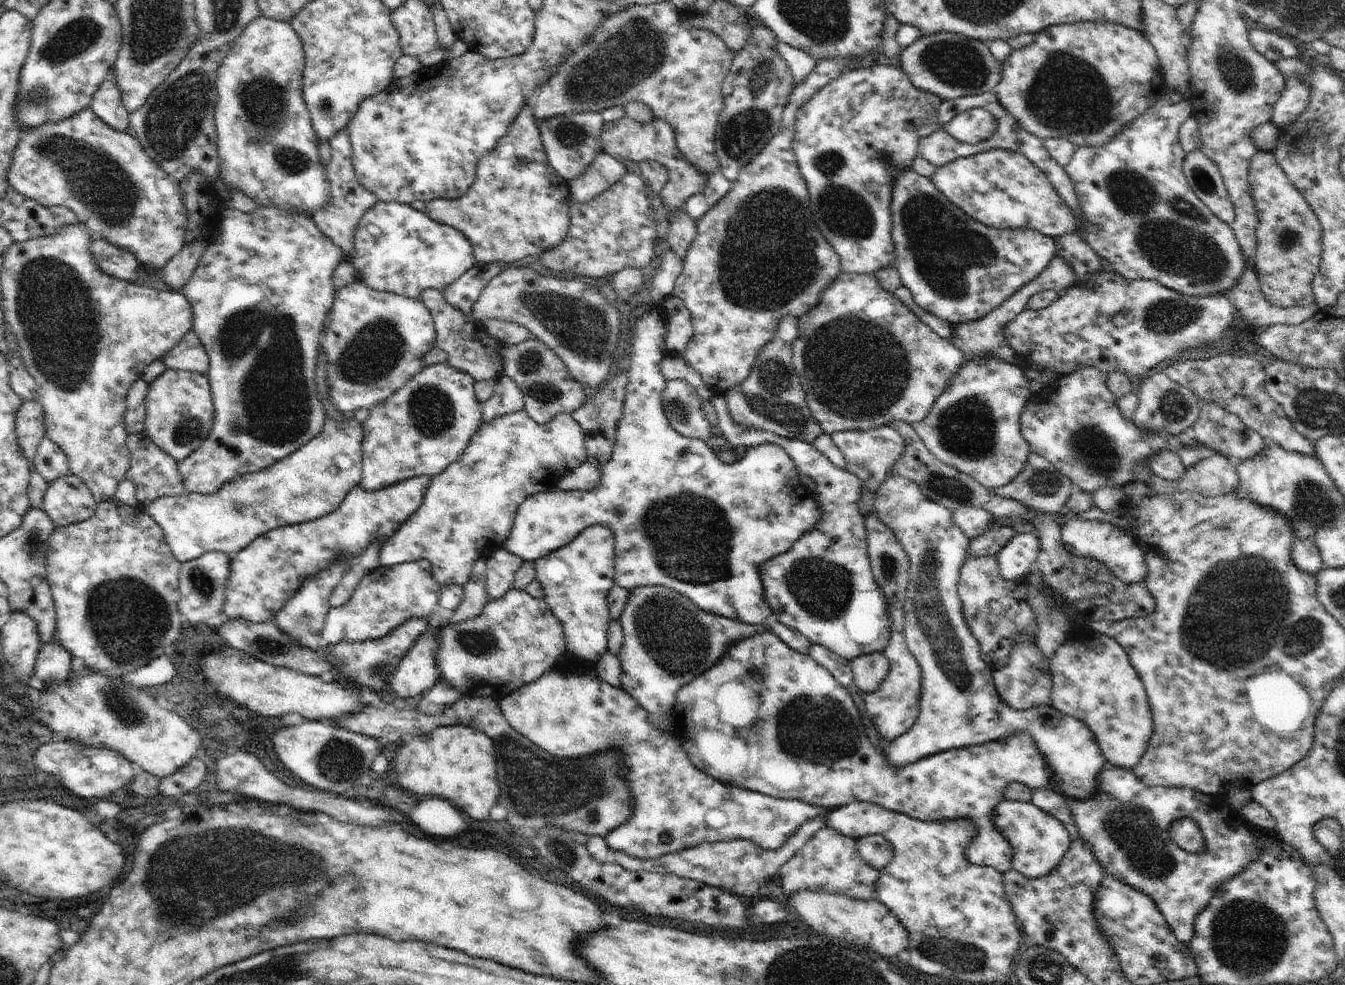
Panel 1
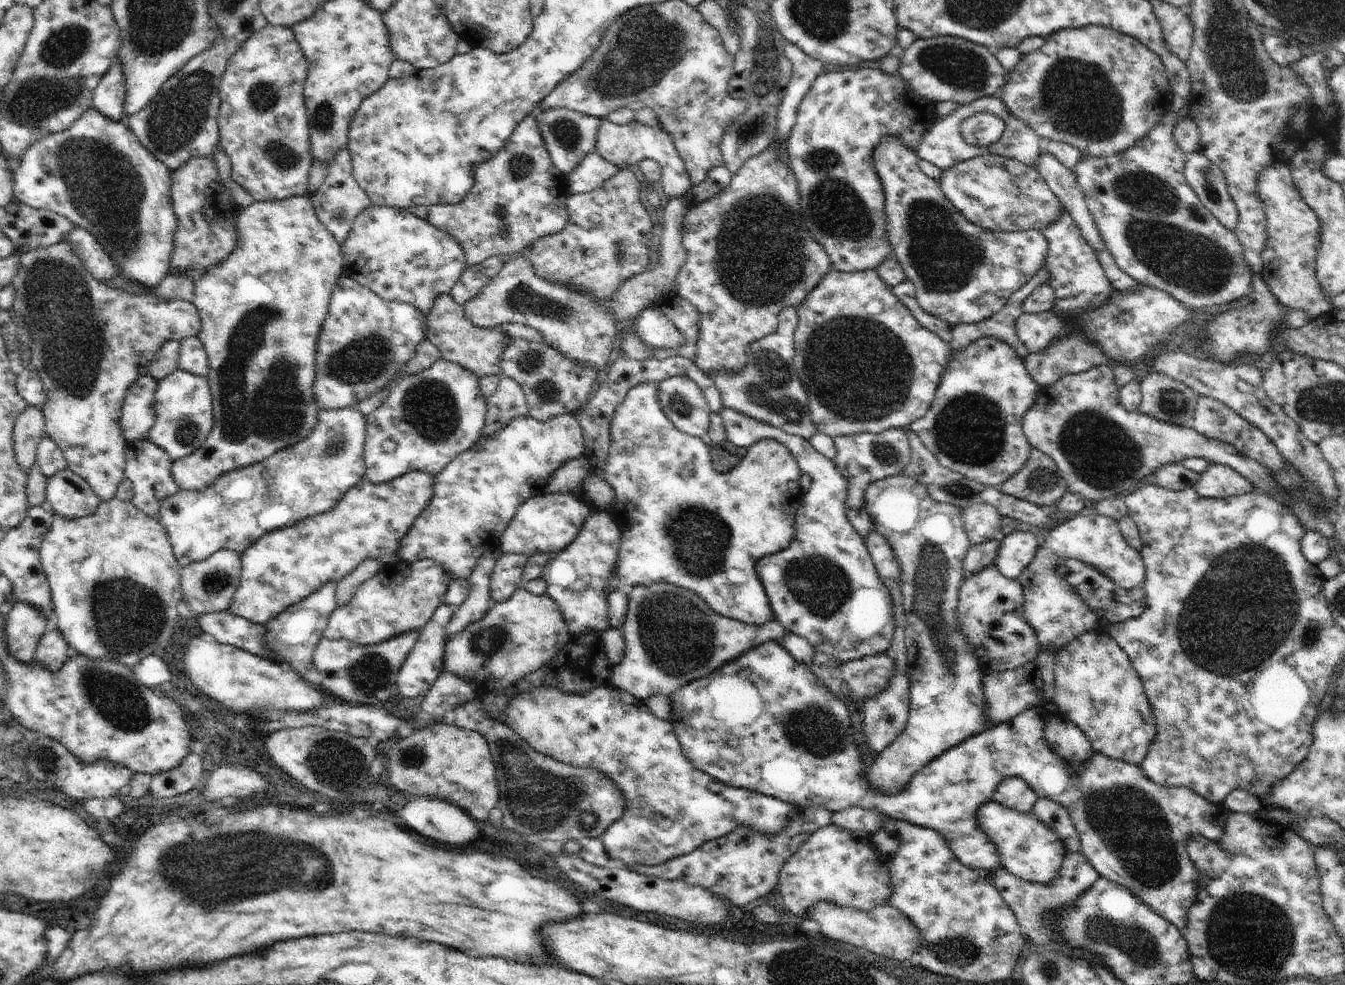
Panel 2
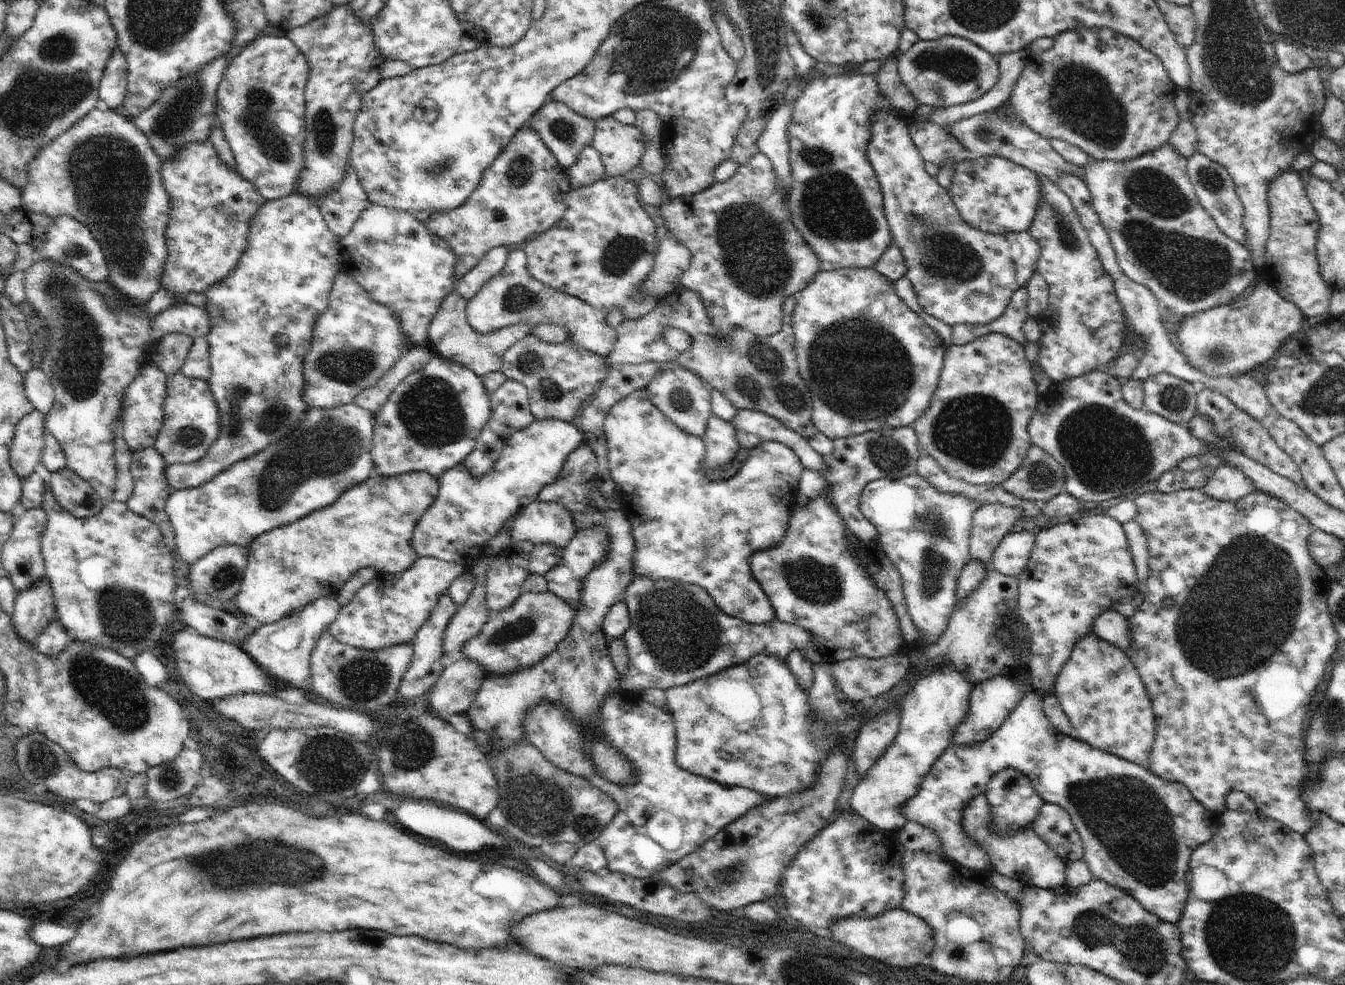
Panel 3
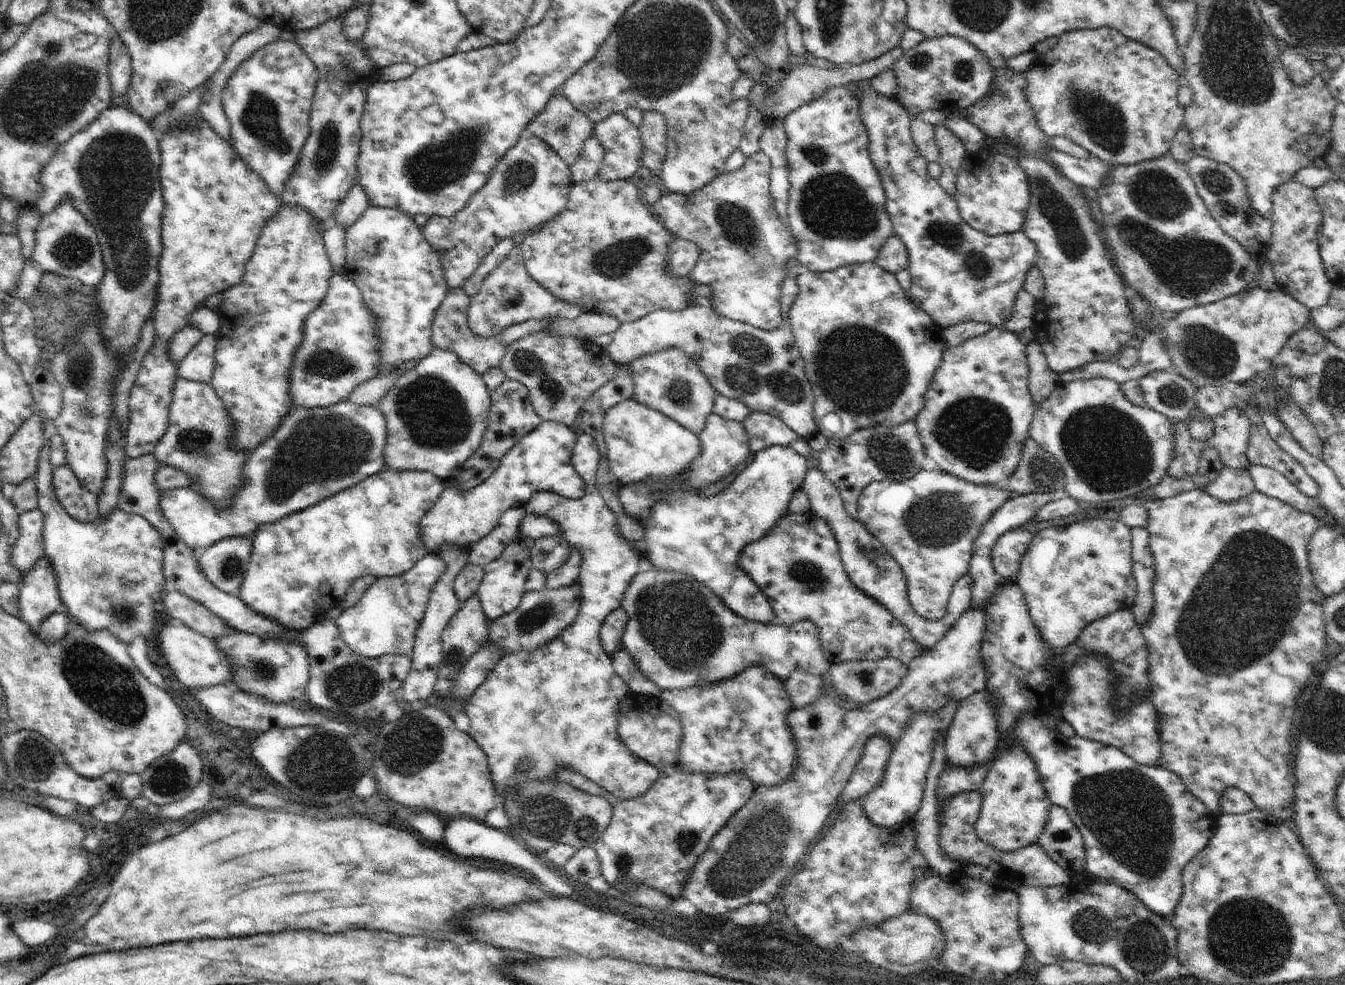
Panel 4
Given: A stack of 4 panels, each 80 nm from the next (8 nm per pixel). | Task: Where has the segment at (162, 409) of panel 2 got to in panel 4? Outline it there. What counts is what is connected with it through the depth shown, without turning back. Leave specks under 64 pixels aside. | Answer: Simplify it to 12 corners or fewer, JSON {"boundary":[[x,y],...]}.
{"boundary":[[178,377],[154,449],[216,507],[247,485],[251,452],[210,383]]}

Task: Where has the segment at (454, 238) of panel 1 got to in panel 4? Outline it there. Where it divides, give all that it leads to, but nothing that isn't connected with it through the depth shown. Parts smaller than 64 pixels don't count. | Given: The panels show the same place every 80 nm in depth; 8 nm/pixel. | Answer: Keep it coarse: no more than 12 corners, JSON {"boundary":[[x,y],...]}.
{"boundary":[[368,207],[344,275],[377,323],[377,376],[426,358],[450,289],[411,216]]}

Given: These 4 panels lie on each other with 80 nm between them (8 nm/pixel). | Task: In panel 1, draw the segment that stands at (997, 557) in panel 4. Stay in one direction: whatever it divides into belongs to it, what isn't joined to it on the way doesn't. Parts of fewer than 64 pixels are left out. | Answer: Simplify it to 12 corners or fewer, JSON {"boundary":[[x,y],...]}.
{"boundary":[[1014,535],[997,554],[1001,577],[1024,580],[1041,540]]}

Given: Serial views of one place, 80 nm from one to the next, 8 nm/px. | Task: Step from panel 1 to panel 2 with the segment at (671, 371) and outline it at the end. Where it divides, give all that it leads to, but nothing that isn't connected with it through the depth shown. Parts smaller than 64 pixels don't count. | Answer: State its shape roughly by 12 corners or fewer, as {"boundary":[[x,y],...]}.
{"boundary":[[687,353],[664,360],[622,357],[576,414],[586,455],[602,476],[613,414],[627,392],[646,382],[689,376],[717,415],[718,388]]}

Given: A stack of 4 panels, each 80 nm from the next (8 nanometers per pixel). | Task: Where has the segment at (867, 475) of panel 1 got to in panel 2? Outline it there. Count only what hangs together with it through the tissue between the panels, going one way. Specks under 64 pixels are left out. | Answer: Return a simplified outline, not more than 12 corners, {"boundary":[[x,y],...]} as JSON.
{"boundary":[[909,427],[834,437],[845,515],[866,542],[866,488],[911,461]]}

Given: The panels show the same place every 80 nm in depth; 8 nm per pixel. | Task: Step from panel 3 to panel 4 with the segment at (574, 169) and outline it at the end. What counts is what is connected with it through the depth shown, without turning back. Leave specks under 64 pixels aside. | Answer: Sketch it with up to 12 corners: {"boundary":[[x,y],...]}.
{"boundary":[[594,134],[571,166],[575,183],[594,179],[605,148]]}

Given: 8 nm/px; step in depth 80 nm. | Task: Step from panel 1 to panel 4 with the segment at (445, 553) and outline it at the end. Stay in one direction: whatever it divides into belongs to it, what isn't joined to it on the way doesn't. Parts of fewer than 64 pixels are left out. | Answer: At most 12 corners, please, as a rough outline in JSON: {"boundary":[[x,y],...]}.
{"boundary":[[543,421],[421,520],[425,549],[474,543],[536,491],[585,494],[577,429]]}

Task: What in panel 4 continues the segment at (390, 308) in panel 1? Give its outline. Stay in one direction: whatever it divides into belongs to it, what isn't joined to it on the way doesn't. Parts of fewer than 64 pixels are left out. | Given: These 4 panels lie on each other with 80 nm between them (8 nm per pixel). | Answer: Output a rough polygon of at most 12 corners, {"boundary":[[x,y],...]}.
{"boundary":[[331,276],[289,368],[292,407],[344,401],[377,376],[377,323]]}

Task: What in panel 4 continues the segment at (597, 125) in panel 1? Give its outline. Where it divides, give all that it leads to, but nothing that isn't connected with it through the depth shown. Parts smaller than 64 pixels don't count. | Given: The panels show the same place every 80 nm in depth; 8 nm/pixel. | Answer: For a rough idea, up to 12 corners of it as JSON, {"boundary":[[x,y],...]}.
{"boundary":[[564,93],[528,123],[572,166],[595,122]]}

